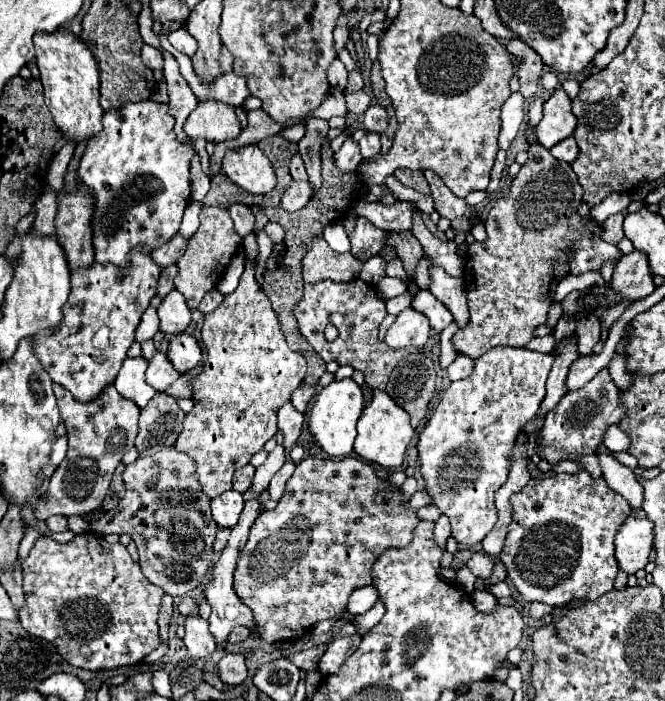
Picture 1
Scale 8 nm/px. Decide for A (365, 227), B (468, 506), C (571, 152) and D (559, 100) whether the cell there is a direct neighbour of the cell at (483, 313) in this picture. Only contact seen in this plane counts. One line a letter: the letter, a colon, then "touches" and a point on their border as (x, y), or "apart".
A: apart
B: touches (500, 345)
C: touches (558, 159)
D: touches (543, 145)

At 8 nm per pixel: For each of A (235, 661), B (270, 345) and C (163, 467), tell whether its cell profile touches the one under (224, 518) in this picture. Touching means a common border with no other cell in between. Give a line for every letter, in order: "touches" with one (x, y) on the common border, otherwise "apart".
A: apart
B: touches (222, 493)
C: touches (213, 514)

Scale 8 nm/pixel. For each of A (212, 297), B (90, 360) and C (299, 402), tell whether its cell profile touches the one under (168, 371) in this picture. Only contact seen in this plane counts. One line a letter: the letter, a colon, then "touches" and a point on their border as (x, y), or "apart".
A: apart
B: apart
C: apart

